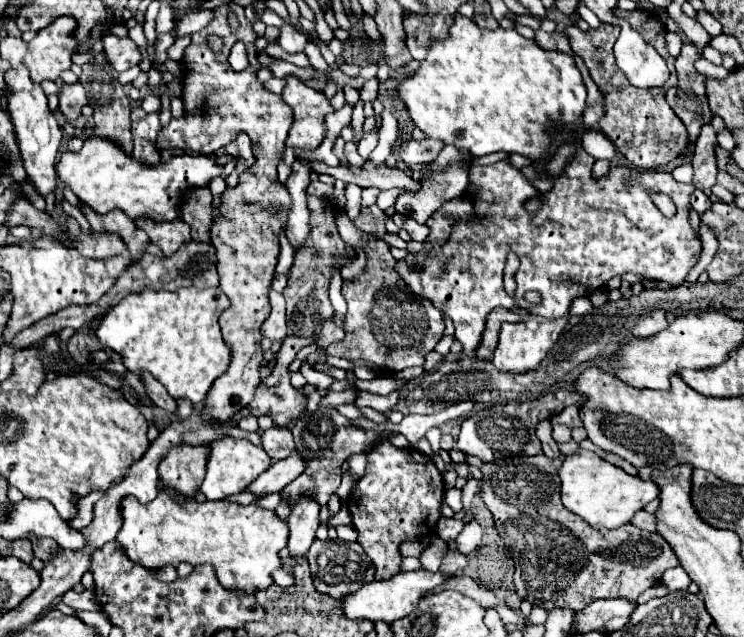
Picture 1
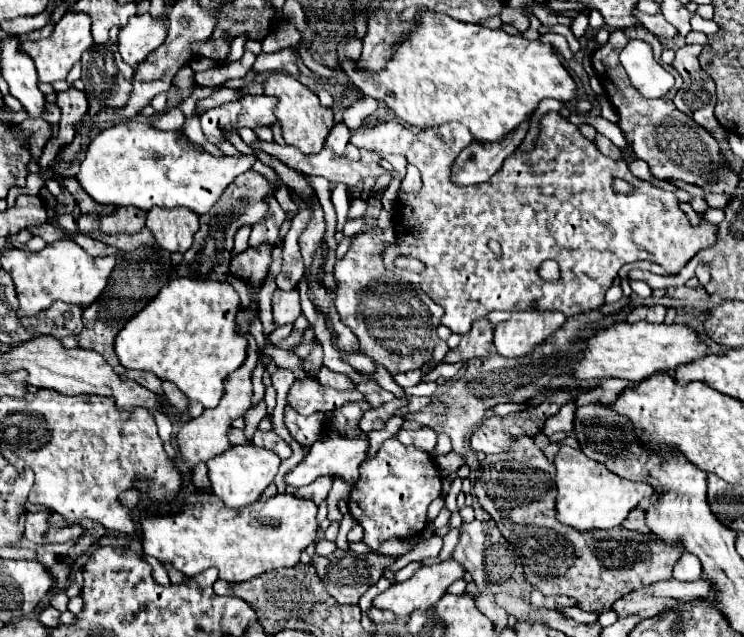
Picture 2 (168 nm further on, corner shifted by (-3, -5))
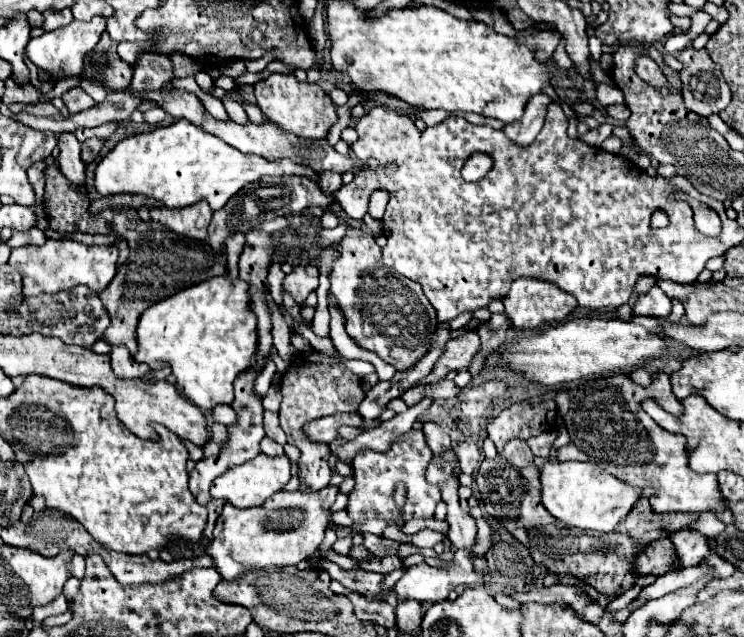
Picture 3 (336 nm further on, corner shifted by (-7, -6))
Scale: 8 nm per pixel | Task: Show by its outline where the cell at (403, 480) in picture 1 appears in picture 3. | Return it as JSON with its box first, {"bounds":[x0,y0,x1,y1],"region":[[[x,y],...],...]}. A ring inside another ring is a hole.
{"bounds":[347,430,441,522],"region":[[[409,430],[403,434],[393,448],[387,452],[359,452],[355,456],[351,468],[355,478],[355,488],[349,494],[347,502],[347,514],[353,522],[363,522],[371,518],[387,520],[387,522],[409,522],[413,518],[433,518],[435,506],[441,502],[441,490],[435,484],[429,484],[425,478],[425,470],[433,460],[433,452],[425,442],[425,434],[421,430]],[[395,484],[405,484],[407,498],[405,508],[397,508],[395,504]]]}

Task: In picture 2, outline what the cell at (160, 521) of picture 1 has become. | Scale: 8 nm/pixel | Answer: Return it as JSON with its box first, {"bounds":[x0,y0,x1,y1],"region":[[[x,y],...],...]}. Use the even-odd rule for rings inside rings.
{"bounds":[141,493,317,583],"region":[[[195,493],[183,513],[171,517],[141,519],[143,553],[159,561],[171,563],[183,575],[197,575],[209,567],[219,571],[219,579],[229,583],[259,577],[265,571],[279,567],[295,567],[301,551],[317,539],[317,505],[299,499],[291,493],[277,493],[267,501],[257,501],[233,515],[233,509],[223,507],[215,495]],[[263,519],[279,521],[277,527],[263,525]]]}

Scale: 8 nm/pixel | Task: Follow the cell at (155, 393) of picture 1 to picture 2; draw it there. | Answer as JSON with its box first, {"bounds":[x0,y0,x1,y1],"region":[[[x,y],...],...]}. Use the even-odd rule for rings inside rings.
{"bounds":[121,371,163,395],"region":[[[125,371],[121,377],[123,377],[123,379],[133,379],[133,381],[141,383],[143,387],[151,389],[153,393],[163,395],[163,389],[161,389],[161,379],[157,379],[157,377],[155,377],[155,375],[151,375],[149,371]]]}

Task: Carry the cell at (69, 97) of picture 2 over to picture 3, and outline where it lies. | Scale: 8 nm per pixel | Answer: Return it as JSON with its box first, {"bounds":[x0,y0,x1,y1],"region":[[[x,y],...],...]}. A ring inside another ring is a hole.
{"bounds":[61,88,95,114],"region":[[[71,88],[71,90],[65,92],[61,98],[63,98],[69,114],[79,114],[79,112],[83,112],[83,110],[89,110],[89,108],[95,104],[95,100],[93,100],[91,96],[87,96],[81,88]]]}

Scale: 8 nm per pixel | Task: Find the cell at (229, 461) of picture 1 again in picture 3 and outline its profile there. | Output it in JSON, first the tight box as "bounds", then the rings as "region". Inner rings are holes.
{"bounds":[211,454,291,508],"region":[[[257,454],[253,460],[237,464],[217,476],[211,484],[211,496],[223,498],[231,502],[237,508],[253,508],[261,506],[269,496],[279,492],[291,478],[291,462],[287,456],[267,456],[267,454]]]}

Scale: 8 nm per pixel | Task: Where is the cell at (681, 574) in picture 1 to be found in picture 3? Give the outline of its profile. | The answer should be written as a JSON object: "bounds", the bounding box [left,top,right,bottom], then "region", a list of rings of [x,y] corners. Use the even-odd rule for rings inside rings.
{"bounds":[671,528,709,568],"region":[[[681,528],[679,532],[671,534],[671,540],[675,542],[677,556],[679,556],[679,562],[683,568],[697,566],[705,556],[709,556],[707,538],[695,530]]]}

